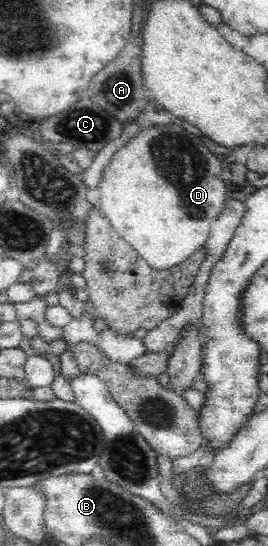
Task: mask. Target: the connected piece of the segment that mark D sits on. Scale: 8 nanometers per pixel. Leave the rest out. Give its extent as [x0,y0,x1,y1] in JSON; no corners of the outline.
[99,123,228,270]

